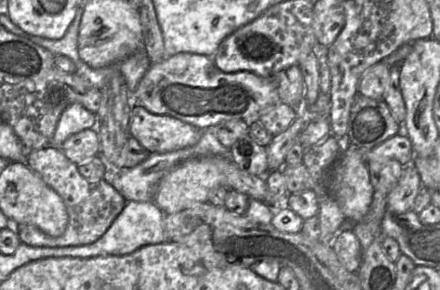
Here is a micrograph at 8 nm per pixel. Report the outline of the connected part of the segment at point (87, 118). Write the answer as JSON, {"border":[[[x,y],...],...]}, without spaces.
{"border":[[[73,103],[60,115],[49,146],[60,147],[68,137],[85,129],[92,129],[95,123],[96,114],[79,103]]]}

